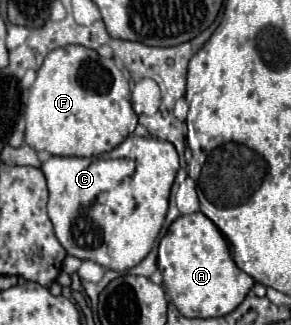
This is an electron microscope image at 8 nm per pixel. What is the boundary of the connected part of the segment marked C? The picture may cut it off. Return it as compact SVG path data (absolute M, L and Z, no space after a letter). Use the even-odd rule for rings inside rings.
M128 136L118 148L106 154L96 154L90 158L50 156L42 164L42 172L50 190L48 216L62 248L70 256L98 262L110 270L130 270L146 258L164 224L170 188L178 172L178 152L170 142Z

